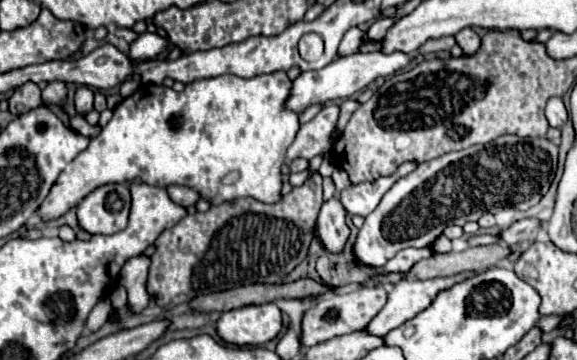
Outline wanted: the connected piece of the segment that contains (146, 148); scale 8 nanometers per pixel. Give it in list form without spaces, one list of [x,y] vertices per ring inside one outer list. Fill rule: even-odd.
[[[276,71],[270,75],[256,75],[252,79],[242,79],[236,75],[218,75],[214,79],[200,79],[188,83],[184,91],[176,93],[164,85],[142,85],[136,93],[126,97],[116,109],[108,125],[98,137],[94,137],[86,151],[82,151],[70,163],[70,175],[62,173],[52,185],[50,193],[38,207],[42,221],[52,221],[76,207],[90,191],[106,183],[124,183],[140,179],[148,185],[168,187],[186,185],[208,199],[212,205],[222,201],[232,201],[238,197],[254,197],[264,203],[274,203],[280,199],[282,173],[280,167],[286,157],[286,149],[296,137],[300,127],[298,113],[284,109],[284,99],[288,97],[292,81],[286,71]],[[236,173],[232,181],[228,175]]]

